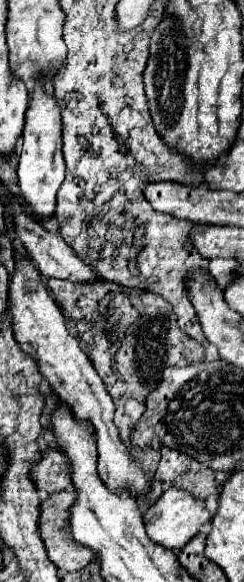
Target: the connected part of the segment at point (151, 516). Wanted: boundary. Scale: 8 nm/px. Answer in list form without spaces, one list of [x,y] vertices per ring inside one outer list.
[[[171,487],[169,491],[165,491],[155,503],[149,505],[149,509],[143,515],[149,539],[153,539],[155,543],[159,543],[159,545],[163,545],[167,549],[181,549],[181,547],[185,547],[187,541],[191,537],[195,537],[199,533],[199,529],[209,519],[211,519],[211,513],[207,511],[205,503],[197,501],[187,491],[179,491],[177,487]]]

